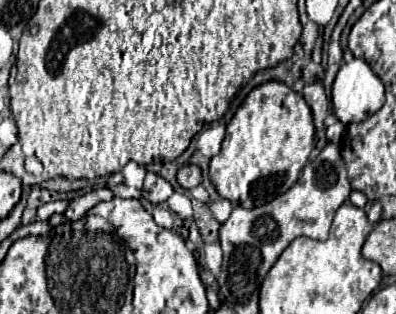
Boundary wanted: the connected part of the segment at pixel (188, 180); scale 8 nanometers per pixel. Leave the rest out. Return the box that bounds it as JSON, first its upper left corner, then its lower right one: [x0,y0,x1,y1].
[177,163,201,189]

